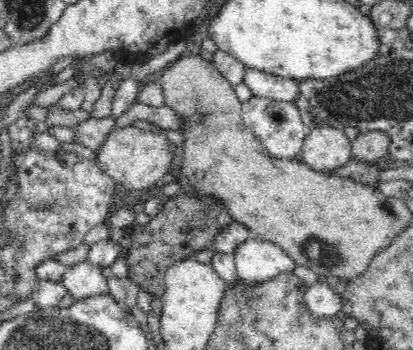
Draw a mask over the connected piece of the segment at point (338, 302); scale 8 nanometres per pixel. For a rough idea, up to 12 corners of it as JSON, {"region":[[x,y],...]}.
{"region":[[328,281],[304,294],[307,310],[331,318],[342,309],[342,295]]}

